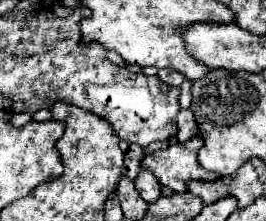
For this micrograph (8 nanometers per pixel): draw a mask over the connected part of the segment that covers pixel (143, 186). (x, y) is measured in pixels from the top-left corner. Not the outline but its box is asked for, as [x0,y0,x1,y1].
[135,168,161,202]

